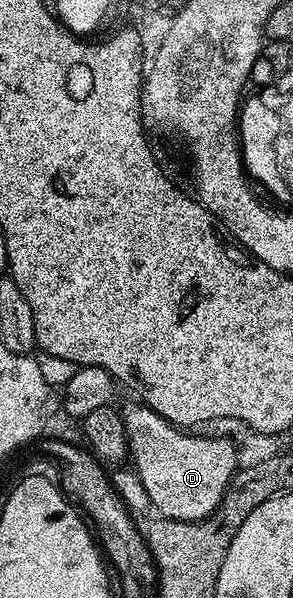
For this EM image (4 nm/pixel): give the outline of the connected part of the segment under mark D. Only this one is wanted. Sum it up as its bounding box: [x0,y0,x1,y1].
[120,402,240,522]

